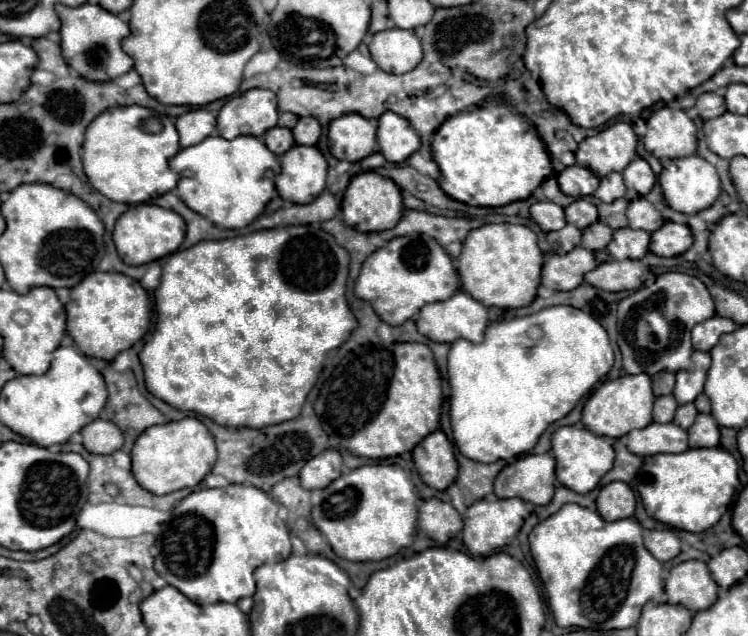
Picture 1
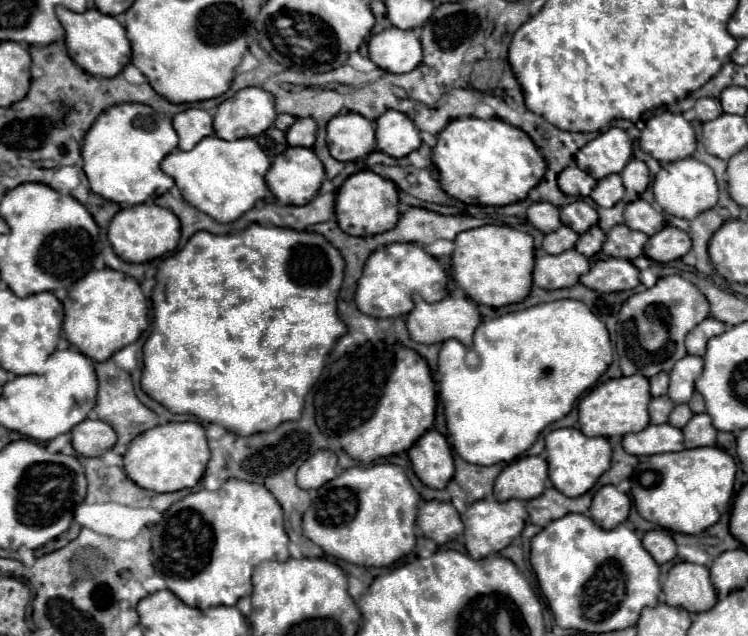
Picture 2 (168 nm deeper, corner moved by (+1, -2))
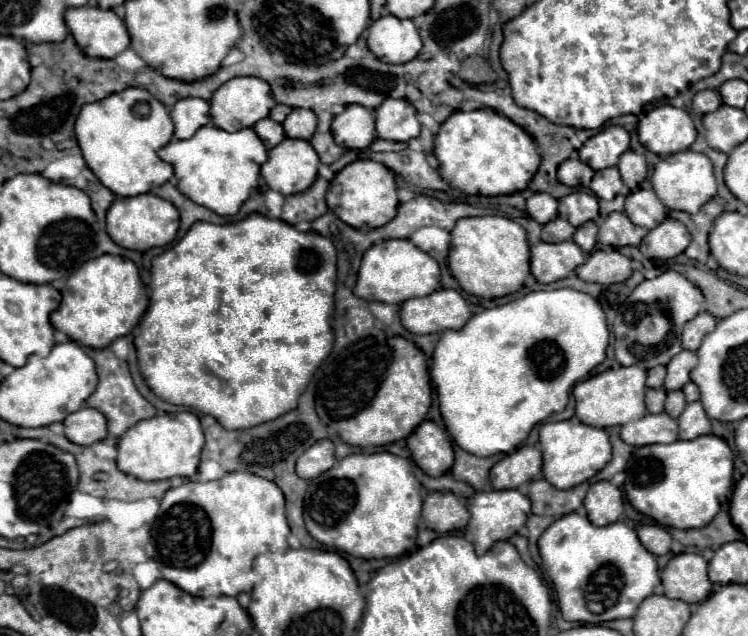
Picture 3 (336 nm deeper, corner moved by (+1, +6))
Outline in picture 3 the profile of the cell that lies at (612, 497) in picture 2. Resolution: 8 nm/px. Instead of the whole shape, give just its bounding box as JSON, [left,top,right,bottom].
[584,482,624,526]

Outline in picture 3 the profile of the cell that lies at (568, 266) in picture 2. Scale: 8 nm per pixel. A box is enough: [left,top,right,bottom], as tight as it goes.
[530,240,586,284]

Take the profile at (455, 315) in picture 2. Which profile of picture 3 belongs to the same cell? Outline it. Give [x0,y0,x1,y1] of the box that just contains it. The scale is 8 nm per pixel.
[400,288,472,334]

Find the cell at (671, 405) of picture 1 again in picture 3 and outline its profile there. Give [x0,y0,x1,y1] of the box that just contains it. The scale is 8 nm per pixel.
[646,388,666,414]

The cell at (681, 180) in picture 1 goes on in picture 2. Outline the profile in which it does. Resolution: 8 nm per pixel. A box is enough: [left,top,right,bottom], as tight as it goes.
[652,158,718,220]

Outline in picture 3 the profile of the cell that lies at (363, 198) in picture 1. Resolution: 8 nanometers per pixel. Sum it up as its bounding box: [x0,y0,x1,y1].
[326,160,398,230]

